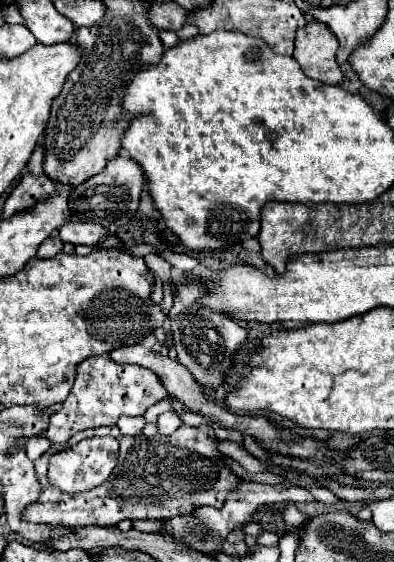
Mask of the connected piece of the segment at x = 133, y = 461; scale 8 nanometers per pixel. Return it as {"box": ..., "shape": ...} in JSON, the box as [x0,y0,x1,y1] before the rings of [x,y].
{"box":[22,425,242,527],"shape":[[[182,425],[172,435],[120,435],[118,441],[120,459],[110,479],[86,493],[64,493],[58,491],[58,487],[50,487],[46,479],[48,459],[42,455],[34,463],[42,483],[42,497],[22,513],[22,519],[28,523],[54,523],[68,527],[110,527],[122,519],[166,519],[190,513],[196,505],[220,507],[226,493],[242,481],[220,463],[216,435],[208,425]]]}

